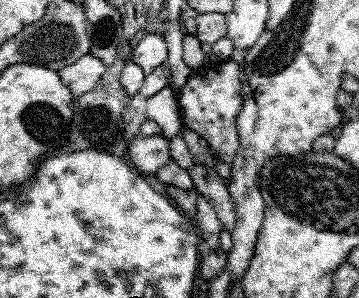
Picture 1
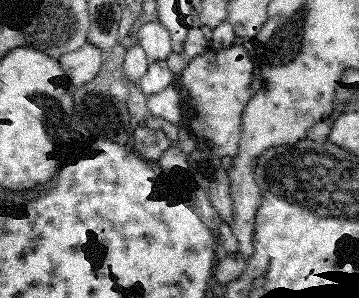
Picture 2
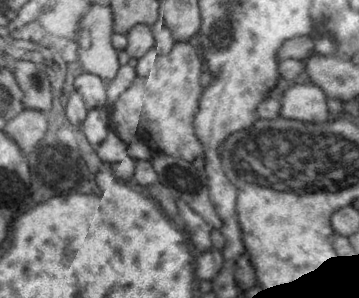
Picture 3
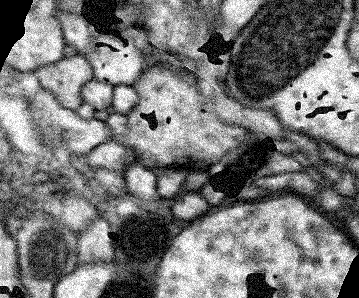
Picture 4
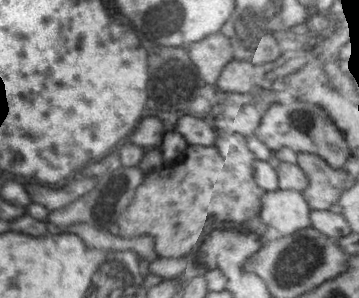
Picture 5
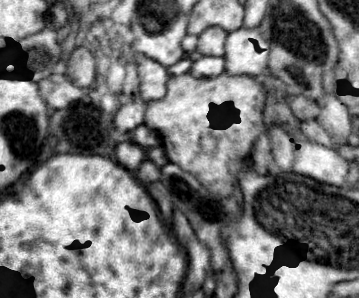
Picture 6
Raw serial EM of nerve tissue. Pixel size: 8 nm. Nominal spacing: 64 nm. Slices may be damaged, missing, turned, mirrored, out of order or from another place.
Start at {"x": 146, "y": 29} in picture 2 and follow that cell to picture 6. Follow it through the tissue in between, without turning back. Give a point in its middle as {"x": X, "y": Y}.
{"x": 154, "y": 78}

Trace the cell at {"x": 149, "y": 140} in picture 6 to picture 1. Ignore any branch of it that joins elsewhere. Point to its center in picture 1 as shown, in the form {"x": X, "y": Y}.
{"x": 161, "y": 107}

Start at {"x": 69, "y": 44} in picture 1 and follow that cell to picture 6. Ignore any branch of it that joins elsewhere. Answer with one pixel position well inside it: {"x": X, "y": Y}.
{"x": 34, "y": 57}

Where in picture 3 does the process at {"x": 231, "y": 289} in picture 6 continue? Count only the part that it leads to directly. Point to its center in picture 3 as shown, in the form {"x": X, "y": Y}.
{"x": 244, "y": 271}

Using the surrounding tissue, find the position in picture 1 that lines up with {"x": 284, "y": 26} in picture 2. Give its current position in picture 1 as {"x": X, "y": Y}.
{"x": 281, "y": 34}

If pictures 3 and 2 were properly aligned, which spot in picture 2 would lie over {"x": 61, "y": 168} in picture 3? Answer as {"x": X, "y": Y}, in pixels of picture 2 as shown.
{"x": 103, "y": 111}

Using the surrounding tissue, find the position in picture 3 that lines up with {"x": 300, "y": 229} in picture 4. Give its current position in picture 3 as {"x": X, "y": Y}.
{"x": 168, "y": 270}

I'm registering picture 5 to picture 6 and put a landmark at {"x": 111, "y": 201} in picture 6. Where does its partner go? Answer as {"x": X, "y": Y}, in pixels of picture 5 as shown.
{"x": 106, "y": 113}

